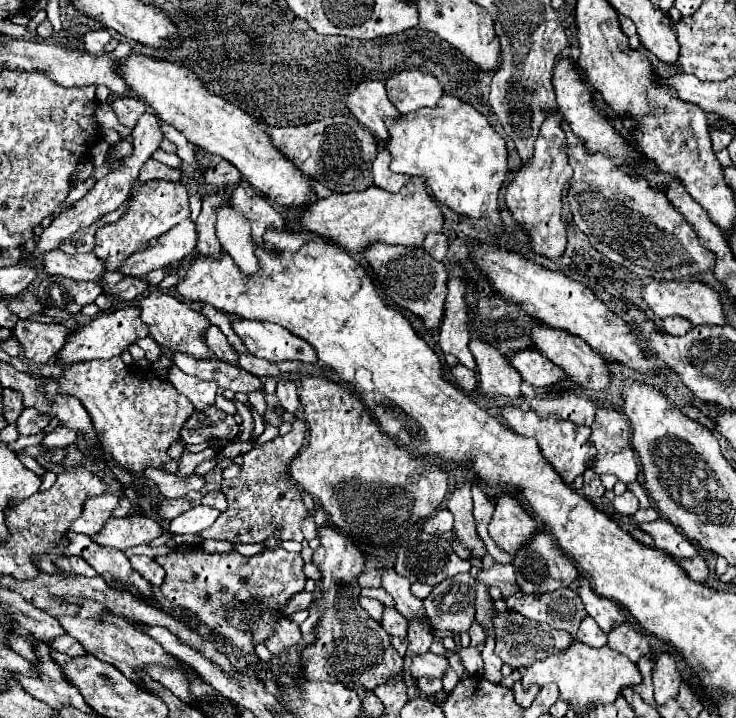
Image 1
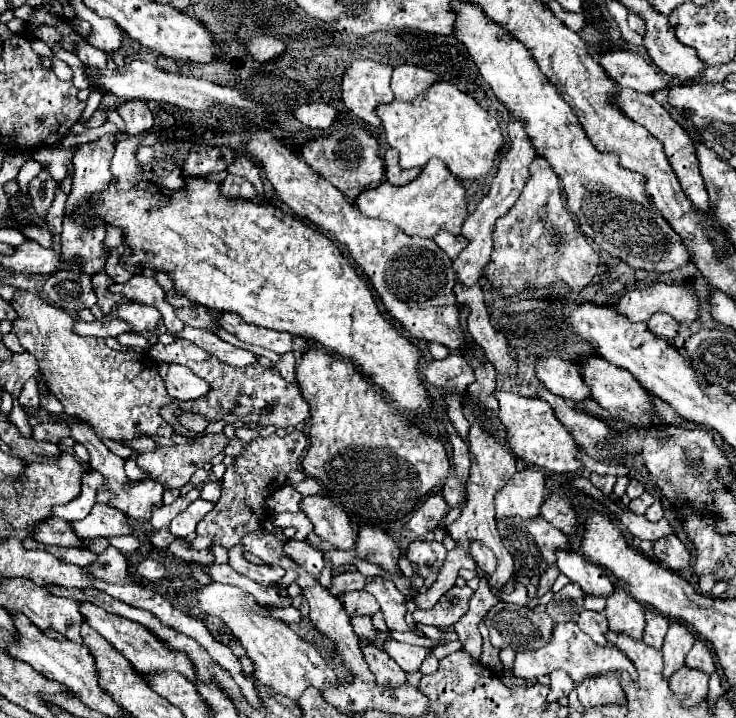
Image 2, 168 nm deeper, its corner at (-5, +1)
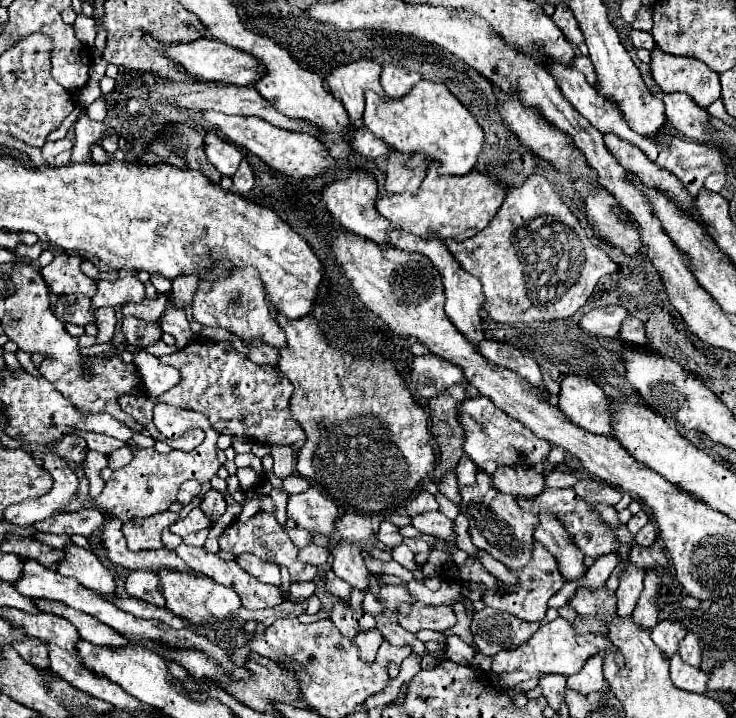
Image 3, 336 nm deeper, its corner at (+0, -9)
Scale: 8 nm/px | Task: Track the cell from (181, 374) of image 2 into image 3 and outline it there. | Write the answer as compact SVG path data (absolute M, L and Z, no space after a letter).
M137 350L133 356L133 364L137 366L145 388L151 396L159 396L163 392L167 392L169 388L173 388L179 380L181 374L175 368L167 368L159 362L159 358L155 358L153 354L145 352L145 350Z

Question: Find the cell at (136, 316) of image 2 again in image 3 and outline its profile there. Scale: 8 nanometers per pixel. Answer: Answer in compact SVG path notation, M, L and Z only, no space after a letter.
M157 294L155 300L145 298L145 304L127 302L123 306L123 316L137 316L137 318L143 318L147 322L157 322L157 318L163 314L165 308L167 308L167 296L165 294Z

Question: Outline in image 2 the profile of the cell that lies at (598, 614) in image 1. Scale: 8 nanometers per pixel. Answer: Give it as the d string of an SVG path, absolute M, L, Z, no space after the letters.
M558 552L558 568L564 572L572 582L580 584L584 594L608 598L614 594L614 584L600 566L584 560L578 552Z

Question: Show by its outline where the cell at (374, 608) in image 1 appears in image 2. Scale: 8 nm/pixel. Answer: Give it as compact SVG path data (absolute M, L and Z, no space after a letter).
M358 590L358 592L346 592L340 596L342 604L344 604L344 612L348 616L374 616L376 612L380 612L378 602L374 600L374 596L370 596L366 590Z

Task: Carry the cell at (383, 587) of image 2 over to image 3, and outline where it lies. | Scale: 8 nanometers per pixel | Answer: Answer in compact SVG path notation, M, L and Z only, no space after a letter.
M335 542L333 544L333 572L349 582L351 586L363 590L369 586L367 582L367 568L365 568L365 562L363 562L363 556L361 556L361 548L357 544L351 544L351 542Z

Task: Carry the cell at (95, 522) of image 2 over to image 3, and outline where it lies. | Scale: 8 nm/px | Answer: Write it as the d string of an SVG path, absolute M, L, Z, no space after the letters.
M83 508L77 512L61 512L55 518L47 518L45 522L35 522L37 530L41 532L53 532L53 534L81 534L91 536L97 532L103 524L103 514L95 508Z

